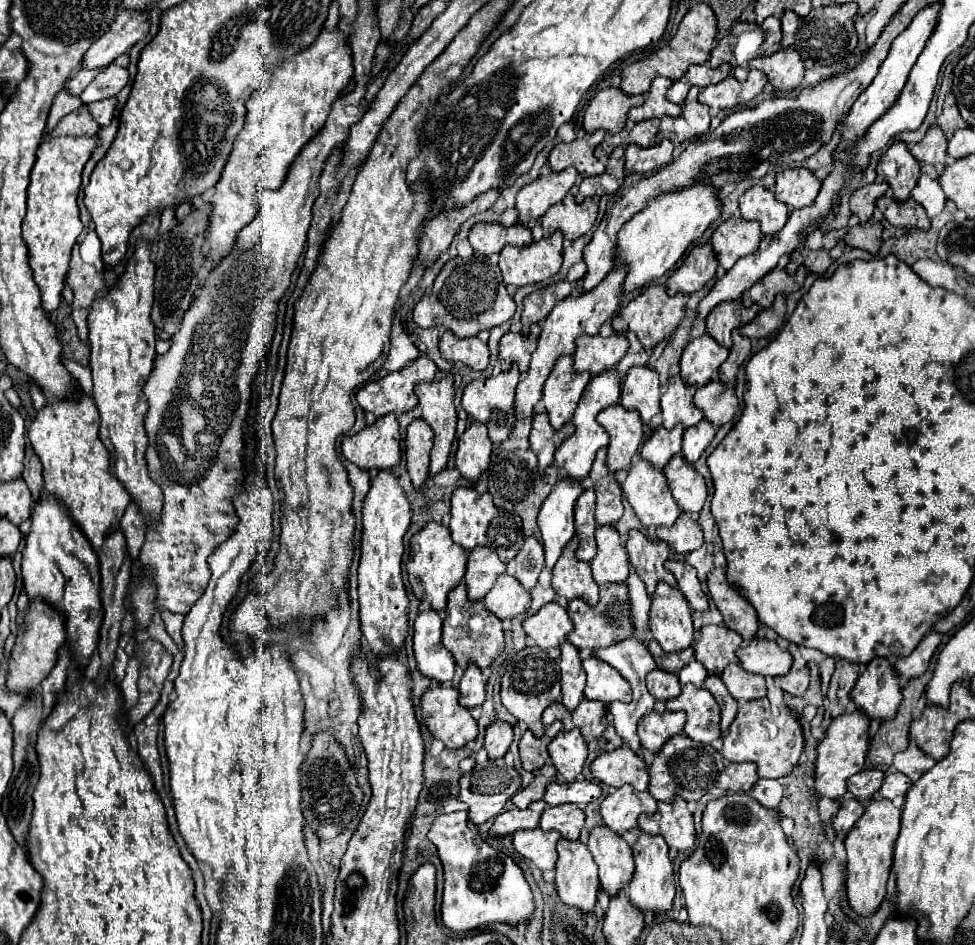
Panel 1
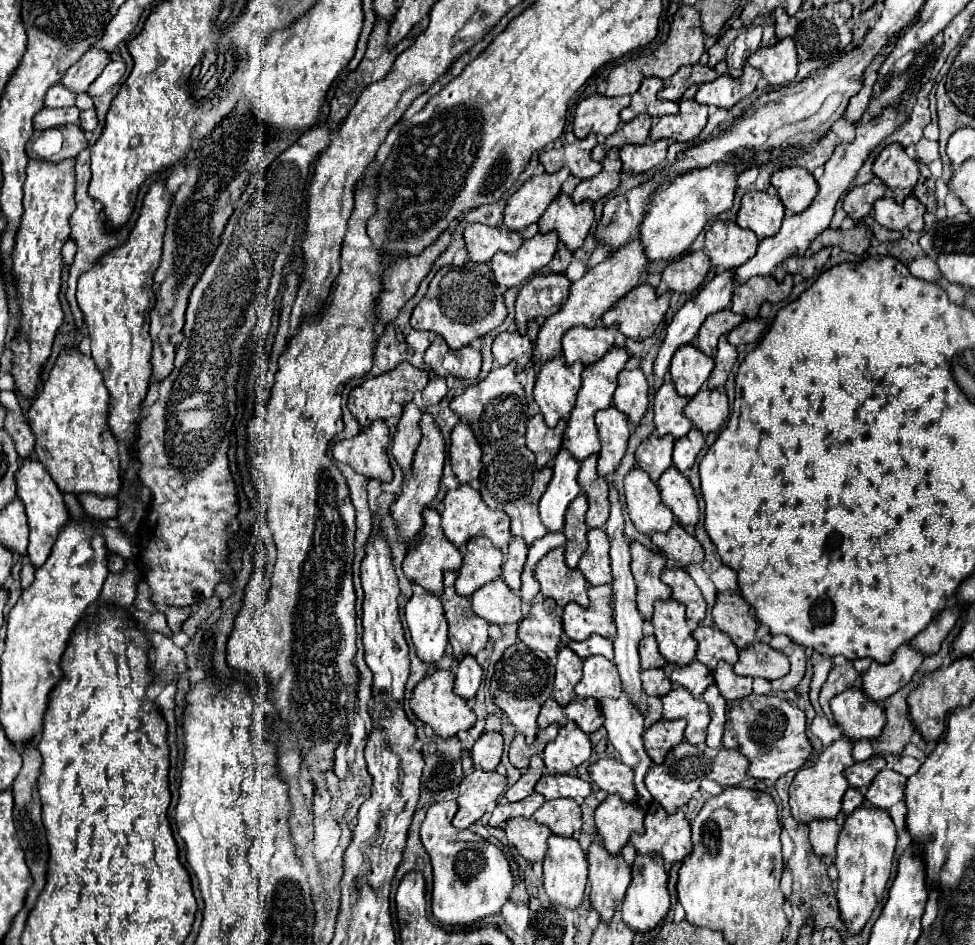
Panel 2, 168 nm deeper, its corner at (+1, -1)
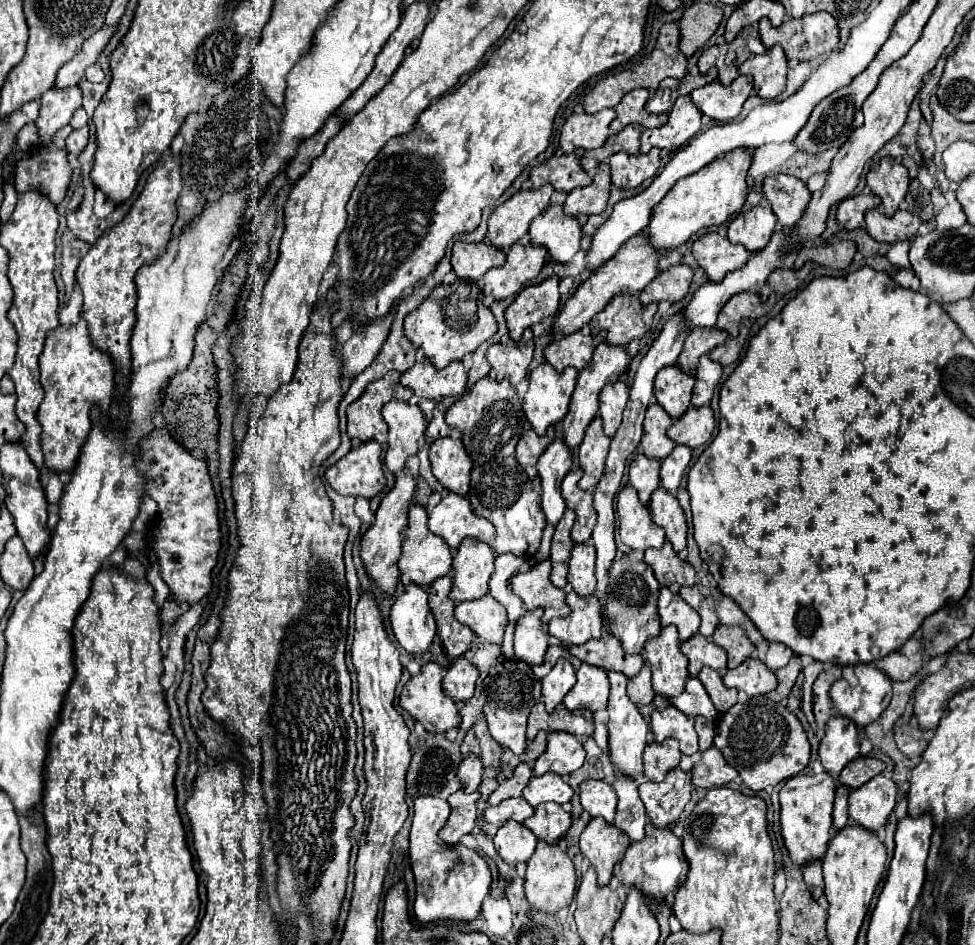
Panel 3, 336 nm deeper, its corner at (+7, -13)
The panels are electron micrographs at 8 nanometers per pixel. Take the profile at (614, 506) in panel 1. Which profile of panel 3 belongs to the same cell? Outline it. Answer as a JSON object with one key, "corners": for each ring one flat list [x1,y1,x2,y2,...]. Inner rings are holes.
{"corners":[[572,470,562,480,562,498,564,498,566,506,576,512,576,522,574,522,572,532,570,532,572,542,576,542,576,544,590,540,592,528,594,528,594,522,596,522,592,494,578,488,580,476,582,476,582,470]]}

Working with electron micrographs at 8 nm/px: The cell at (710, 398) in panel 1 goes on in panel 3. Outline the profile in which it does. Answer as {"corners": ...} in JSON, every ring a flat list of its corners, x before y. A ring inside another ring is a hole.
{"corners":[[710,406,688,408,674,424,668,428,668,438,674,444,684,444,688,448,698,448,712,438,714,416]]}

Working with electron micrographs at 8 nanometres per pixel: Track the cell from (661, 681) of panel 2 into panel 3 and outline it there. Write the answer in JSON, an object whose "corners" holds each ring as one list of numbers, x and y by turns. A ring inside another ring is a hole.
{"corners":[[646,662,642,670,628,680,628,694,638,706,646,706,654,700,654,690,650,686,650,664]]}

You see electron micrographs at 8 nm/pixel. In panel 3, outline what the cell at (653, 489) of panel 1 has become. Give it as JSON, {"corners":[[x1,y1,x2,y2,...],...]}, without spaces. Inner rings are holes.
{"corners":[[632,486,622,488,616,500,618,512,618,532,620,540,630,546,632,550,648,550,648,548,662,548,664,544,664,530,656,526,648,514,648,508,638,502]]}

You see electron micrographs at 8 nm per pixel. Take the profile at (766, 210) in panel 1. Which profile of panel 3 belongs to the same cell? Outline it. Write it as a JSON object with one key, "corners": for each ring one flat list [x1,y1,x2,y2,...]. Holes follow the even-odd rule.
{"corners":[[754,206,738,214,728,226,728,240,746,246,748,252,760,252,772,238,776,216,770,206]]}

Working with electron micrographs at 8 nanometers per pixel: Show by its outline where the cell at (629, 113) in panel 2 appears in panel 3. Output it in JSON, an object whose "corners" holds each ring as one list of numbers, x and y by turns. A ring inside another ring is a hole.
{"corners":[[638,88,638,90,628,92,628,94,622,98,622,102,614,108,614,110,616,110,616,118,612,120,610,130,612,130,612,132,618,132,618,130,622,130,624,126,634,124,634,122,636,122,636,124,642,124,644,128,662,126,666,120,662,120,660,114,654,116,654,114,646,112,646,108,644,108,648,96,650,96,650,90,646,90,646,88]]}

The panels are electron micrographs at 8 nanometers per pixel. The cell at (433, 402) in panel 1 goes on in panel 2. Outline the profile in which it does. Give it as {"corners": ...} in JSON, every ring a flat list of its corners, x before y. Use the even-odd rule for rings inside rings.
{"corners":[[422,412,422,418,420,418,420,428,422,428,422,444,420,448,416,450,416,456,414,456,414,466,412,466,412,472,406,474,408,476,408,482,406,486,402,488,400,496,396,498,394,506,392,506,392,516,400,528,400,536,404,540,412,540,412,536,420,530,420,526,424,524,422,522,422,512,424,508,428,508,432,504,432,500,436,498,438,494,438,488,440,488,440,478,442,478,442,470,444,470,444,462,446,462,446,442,444,442,444,436,442,436,442,430,440,426,436,424,436,418,430,414,430,412]]}

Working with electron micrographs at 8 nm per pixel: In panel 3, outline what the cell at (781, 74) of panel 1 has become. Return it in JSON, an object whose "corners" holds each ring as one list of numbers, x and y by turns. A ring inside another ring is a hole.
{"corners":[[772,46,762,56,750,56,738,70,740,74,754,76,754,90,764,100,774,100,786,86,786,56,782,46]]}

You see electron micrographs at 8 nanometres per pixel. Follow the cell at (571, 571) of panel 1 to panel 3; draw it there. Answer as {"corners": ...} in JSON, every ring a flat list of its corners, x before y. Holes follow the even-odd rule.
{"corners":[[544,560,536,564,532,570,524,574,516,574,510,580,510,586,516,596,522,598,524,606,528,610,534,610,538,606,544,608,542,622,548,624,556,616,568,616,570,608,566,606,564,590,554,588,554,584,548,578,550,574,550,562]]}

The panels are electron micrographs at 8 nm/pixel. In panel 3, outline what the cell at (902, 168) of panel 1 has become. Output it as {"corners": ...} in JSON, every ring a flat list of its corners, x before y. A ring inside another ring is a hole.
{"corners":[[890,156,882,158,866,174,866,184,882,200,886,216,892,216,898,210,900,202,906,196,908,182,910,182,910,178,908,178,906,166,898,164]]}

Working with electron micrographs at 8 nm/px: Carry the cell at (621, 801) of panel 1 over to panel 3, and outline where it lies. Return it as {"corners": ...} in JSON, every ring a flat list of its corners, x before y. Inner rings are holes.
{"corners":[[592,818,588,822,584,832,580,834,580,852,590,860,590,866,596,870,598,886,606,886,610,882,612,872,614,872,614,864,622,860,622,854,626,852,626,846,630,846,630,840,626,836,618,834,618,830,614,830,612,824,606,824,604,818]]}

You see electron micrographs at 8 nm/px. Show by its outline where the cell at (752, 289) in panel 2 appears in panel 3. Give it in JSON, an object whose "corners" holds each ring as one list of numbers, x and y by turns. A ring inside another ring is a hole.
{"corners":[[740,292,734,298,730,298,730,302,724,304,724,308,718,314,716,328,728,332,730,338,736,338,738,336,738,324,742,318,756,320,764,314,766,314,766,310,764,310,756,292]]}

